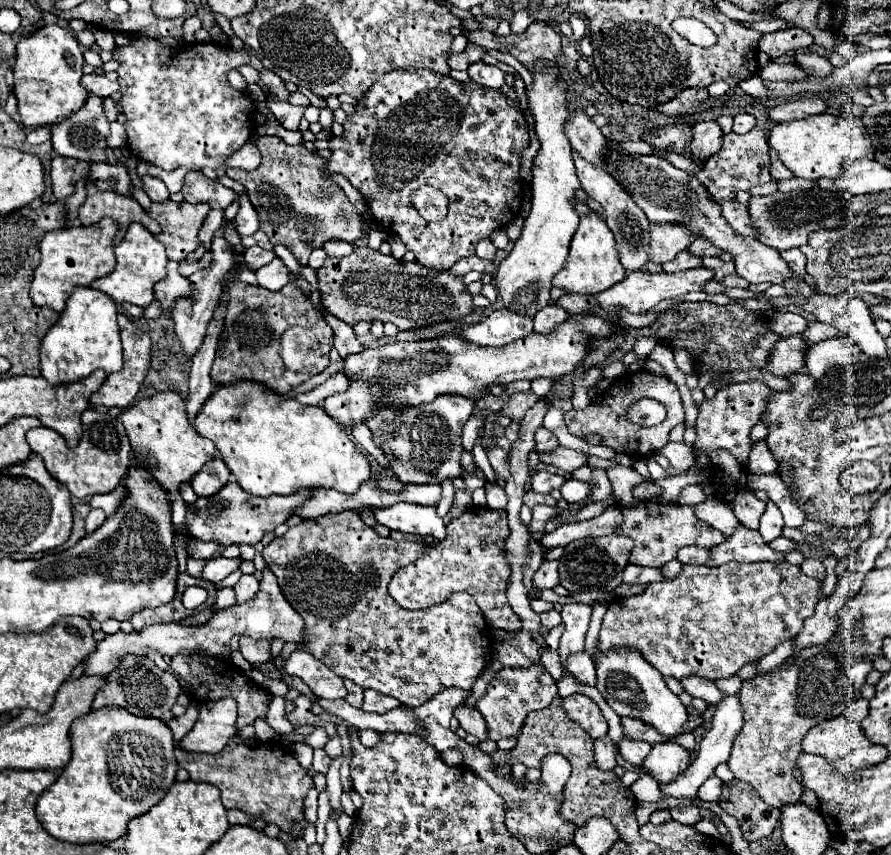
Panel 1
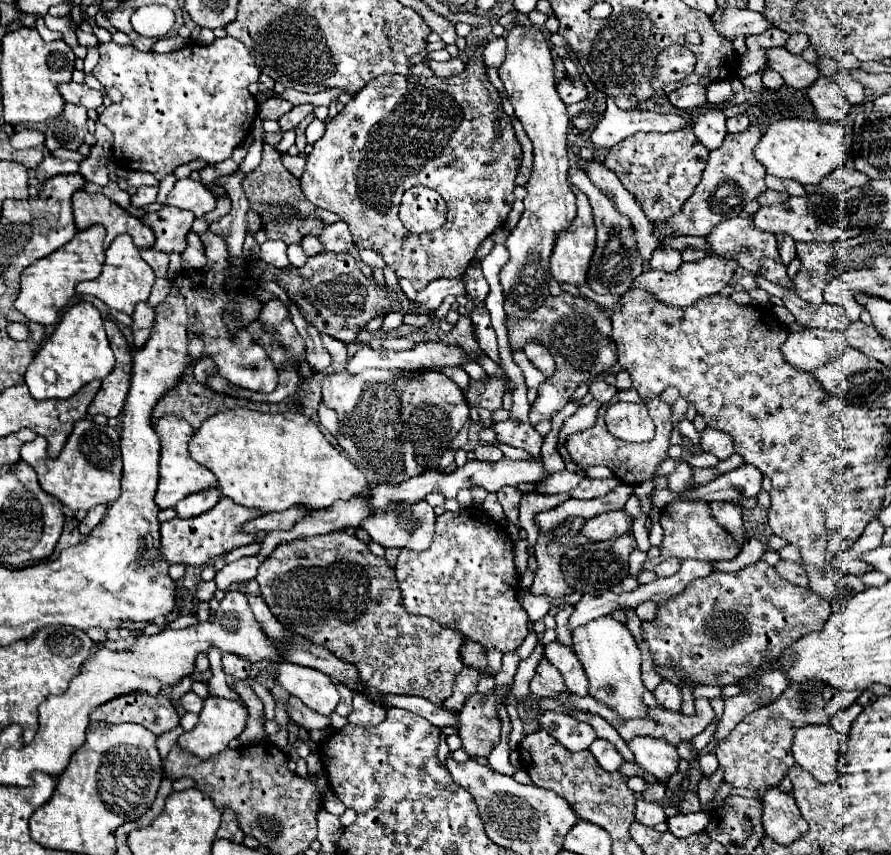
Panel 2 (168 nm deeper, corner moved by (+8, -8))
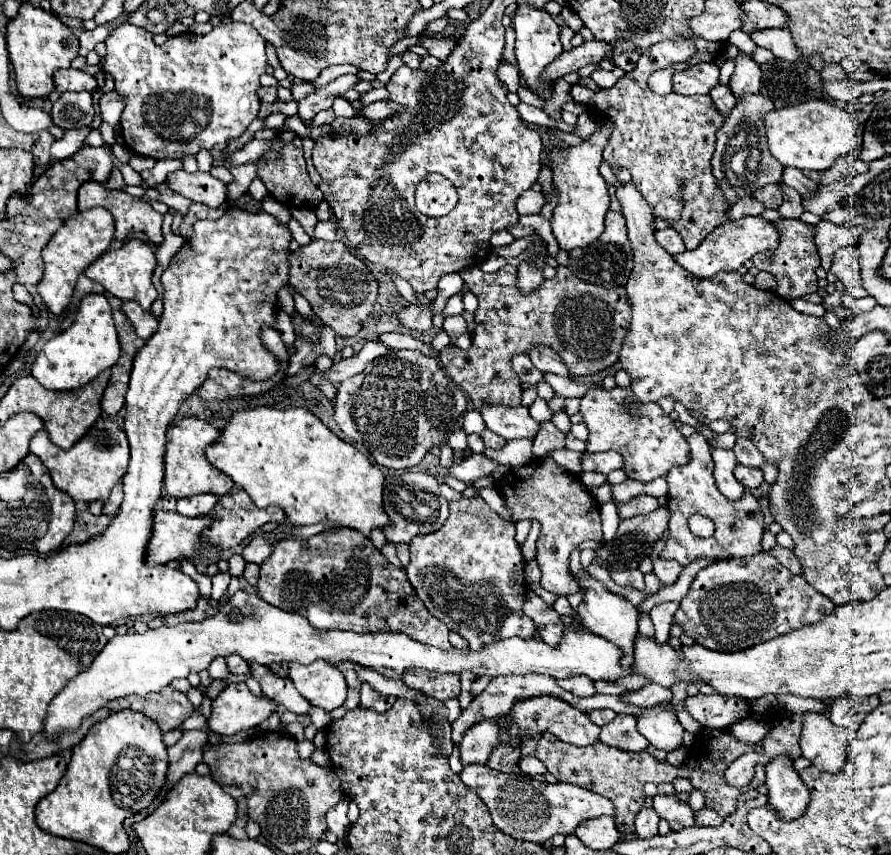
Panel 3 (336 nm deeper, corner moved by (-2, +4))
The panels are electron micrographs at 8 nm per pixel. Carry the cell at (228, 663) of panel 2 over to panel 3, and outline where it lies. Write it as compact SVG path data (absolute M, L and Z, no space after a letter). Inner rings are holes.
M231 654L231 656L227 656L225 660L227 660L227 666L229 666L229 670L231 670L233 674L245 674L245 672L249 670L249 664L247 664L241 656Z

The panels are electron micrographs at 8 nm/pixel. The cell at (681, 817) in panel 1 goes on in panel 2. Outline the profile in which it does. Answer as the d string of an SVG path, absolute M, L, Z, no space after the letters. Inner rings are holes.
M697 812L697 814L677 814L667 820L669 832L673 832L679 838L687 838L691 834L703 832L709 824L709 814Z

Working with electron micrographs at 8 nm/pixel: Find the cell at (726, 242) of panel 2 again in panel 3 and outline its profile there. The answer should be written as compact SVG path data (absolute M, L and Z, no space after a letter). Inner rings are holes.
M777 220L773 222L781 242L775 250L771 252L761 252L753 256L753 262L759 270L771 272L777 278L777 294L785 300L793 300L805 294L813 294L817 292L817 276L815 270L819 268L819 254L813 242L813 226L805 224L801 220Z

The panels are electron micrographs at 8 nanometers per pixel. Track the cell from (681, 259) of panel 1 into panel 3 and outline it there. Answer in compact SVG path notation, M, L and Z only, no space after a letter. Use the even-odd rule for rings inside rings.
M667 228L667 230L657 230L655 232L655 238L657 242L673 256L673 254L679 254L679 252L685 252L685 244L683 244L683 238L679 236L679 232Z

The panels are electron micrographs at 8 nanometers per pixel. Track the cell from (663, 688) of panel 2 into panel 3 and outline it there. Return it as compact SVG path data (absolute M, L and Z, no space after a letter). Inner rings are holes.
M651 682L645 688L641 688L633 694L627 694L623 698L629 704L635 704L635 706L657 706L657 704L663 704L663 702L671 702L673 692L671 692L671 688L663 688L655 682Z

